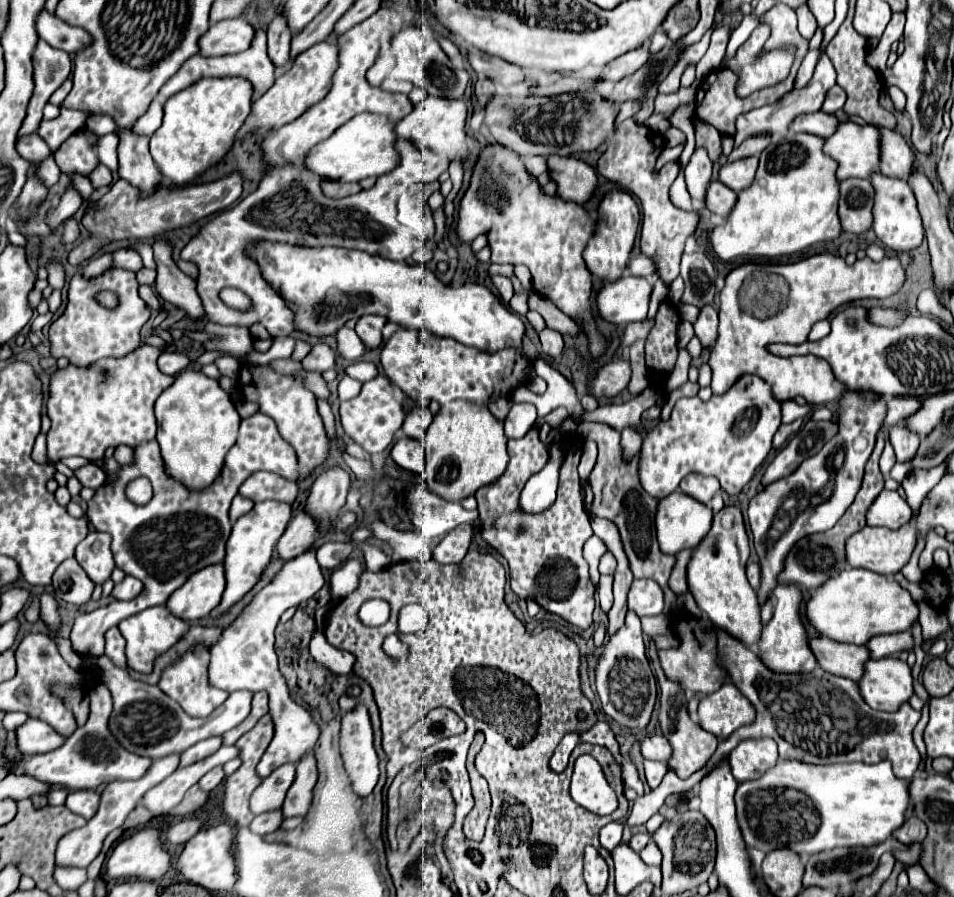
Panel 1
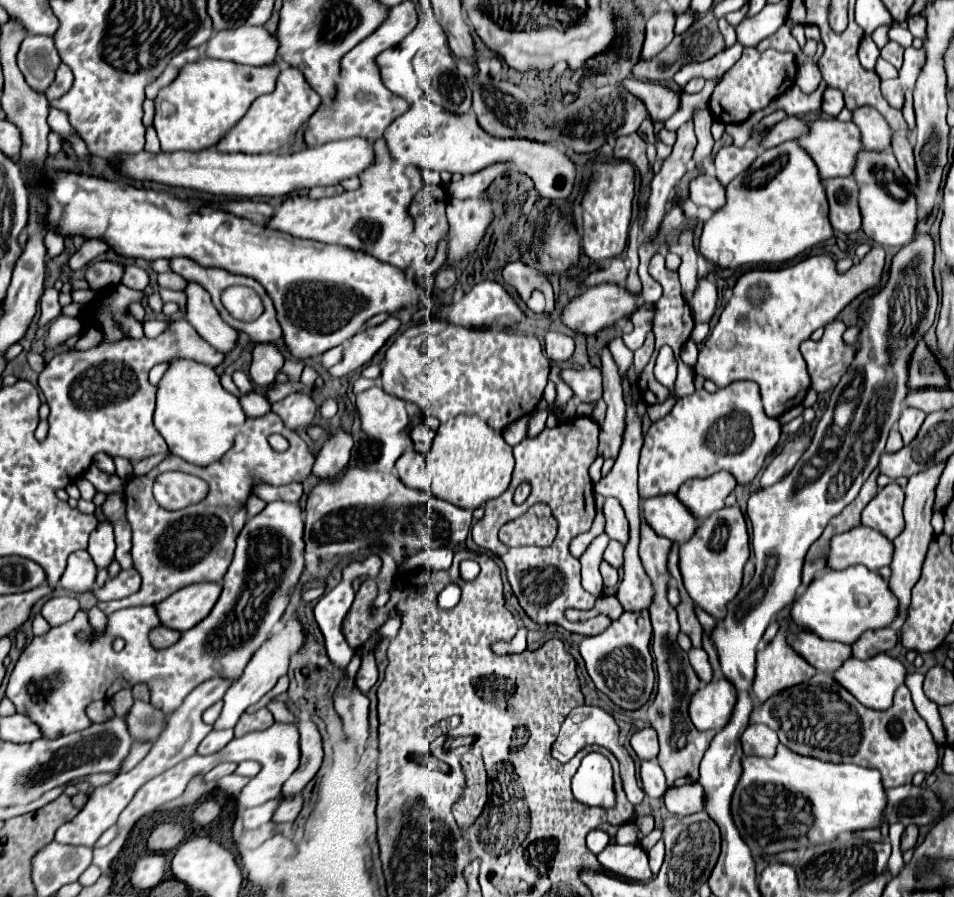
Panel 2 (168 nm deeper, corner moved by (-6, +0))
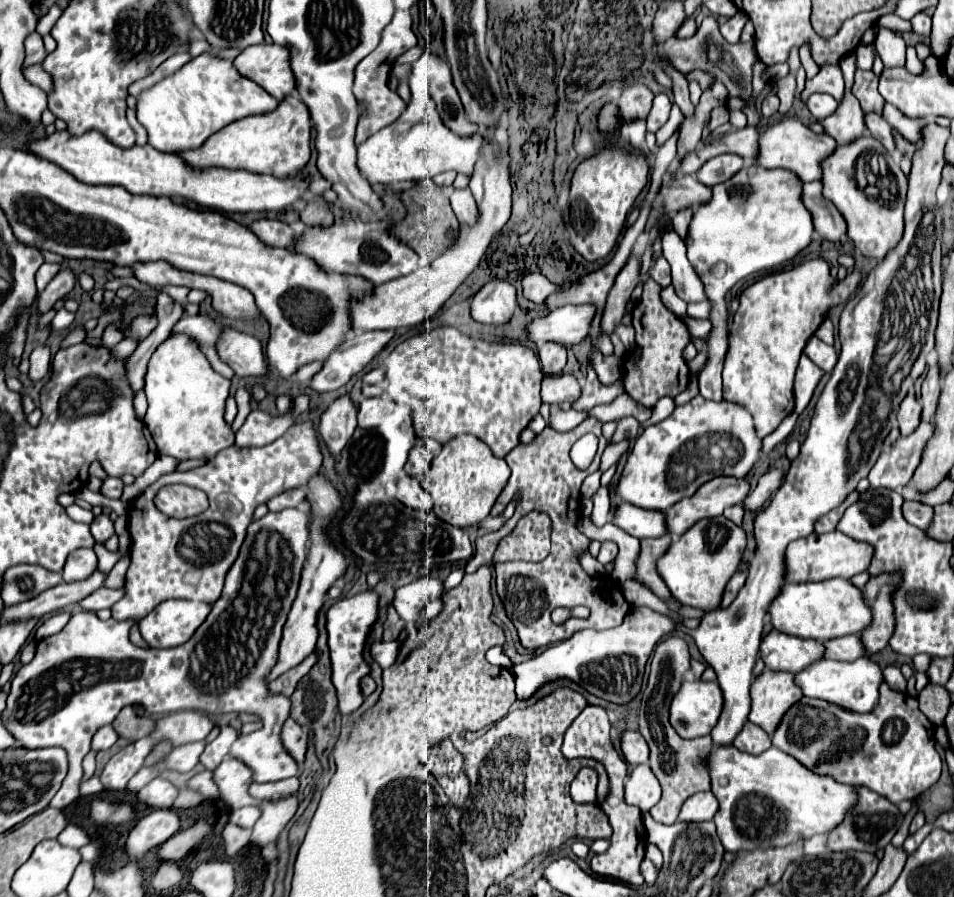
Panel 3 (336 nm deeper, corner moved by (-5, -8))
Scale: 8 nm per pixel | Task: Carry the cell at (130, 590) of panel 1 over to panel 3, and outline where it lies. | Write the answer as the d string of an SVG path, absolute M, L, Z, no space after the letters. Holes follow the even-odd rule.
M105 585L99 587L95 593L91 593L89 597L85 597L79 605L83 611L93 611L97 613L99 609L109 609L113 607L115 601L119 601L119 597L123 597L123 589L107 589Z

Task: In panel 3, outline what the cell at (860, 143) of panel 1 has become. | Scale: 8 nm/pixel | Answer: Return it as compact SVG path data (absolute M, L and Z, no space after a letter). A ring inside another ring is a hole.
M783 117L781 121L767 127L759 137L759 155L757 165L763 169L787 169L795 173L803 183L807 181L819 181L819 161L823 161L823 155L831 153L835 149L835 139L827 137L827 133L813 133L807 125L803 125L795 117Z

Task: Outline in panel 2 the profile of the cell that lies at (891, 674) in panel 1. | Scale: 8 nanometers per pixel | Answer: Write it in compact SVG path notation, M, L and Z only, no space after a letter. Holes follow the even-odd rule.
M882 653L880 657L872 657L872 661L860 661L852 657L834 673L836 681L840 681L840 685L844 685L862 705L878 711L884 711L888 709L888 705L892 705L896 689L906 683L906 675L908 675L908 669L886 653Z

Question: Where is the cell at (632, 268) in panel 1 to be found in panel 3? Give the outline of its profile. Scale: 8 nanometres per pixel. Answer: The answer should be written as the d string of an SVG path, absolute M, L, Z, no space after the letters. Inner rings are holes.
M539 272L524 275L521 284L525 297L535 301L535 304L542 304L547 295L559 291L559 287L551 285L549 280Z

